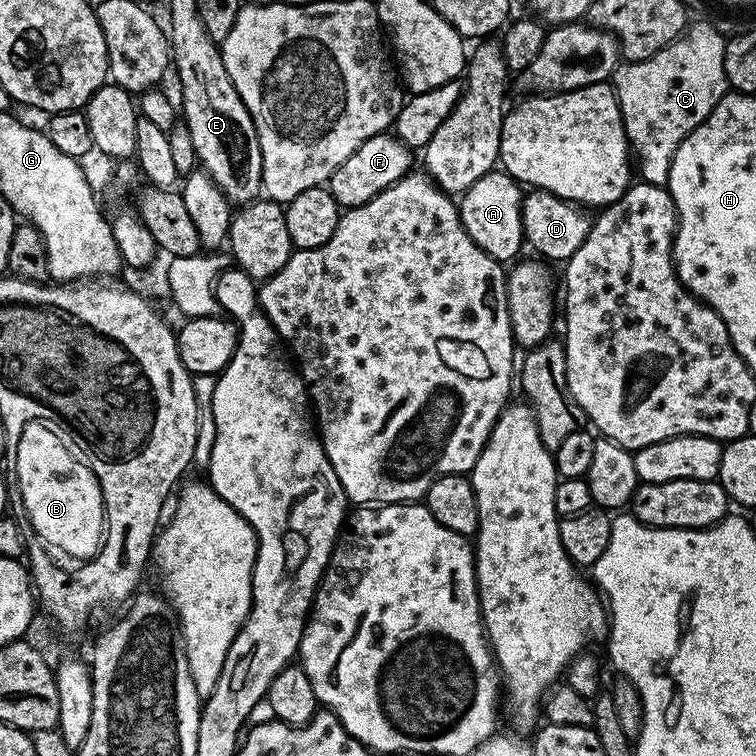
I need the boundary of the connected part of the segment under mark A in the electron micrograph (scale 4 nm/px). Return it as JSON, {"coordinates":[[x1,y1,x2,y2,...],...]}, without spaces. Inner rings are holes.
{"coordinates":[[493,170,478,178,474,186,470,186,458,196,462,226,470,234,470,238,474,238,478,247,486,250,486,254,490,254,490,258,494,258,502,266,515,261,521,255,519,252,525,251,526,248,522,226,524,194,525,189,520,181,503,170]]}

